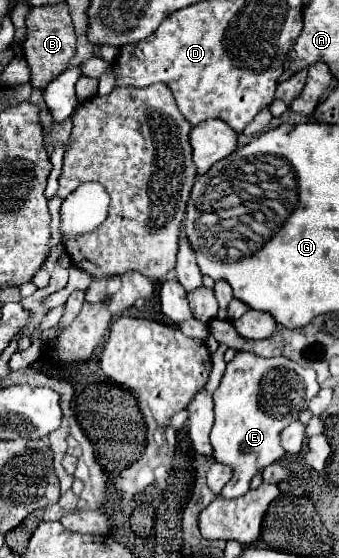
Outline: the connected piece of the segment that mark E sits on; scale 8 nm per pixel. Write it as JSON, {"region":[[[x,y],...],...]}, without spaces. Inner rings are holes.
{"region":[[[239,351],[235,355],[235,359],[231,363],[227,363],[227,369],[221,377],[221,383],[219,383],[217,391],[213,393],[215,423],[213,423],[213,429],[211,429],[211,435],[209,435],[211,437],[211,447],[213,447],[213,459],[217,463],[223,463],[223,465],[231,467],[231,471],[233,471],[233,477],[223,487],[221,497],[233,499],[233,497],[245,495],[249,491],[251,479],[257,473],[261,473],[267,465],[277,463],[287,455],[287,451],[281,447],[281,431],[291,421],[299,419],[299,413],[303,409],[307,409],[309,401],[317,395],[317,391],[319,391],[319,383],[315,379],[315,371],[297,365],[287,357],[263,359],[263,357],[257,357],[253,353]]]}

